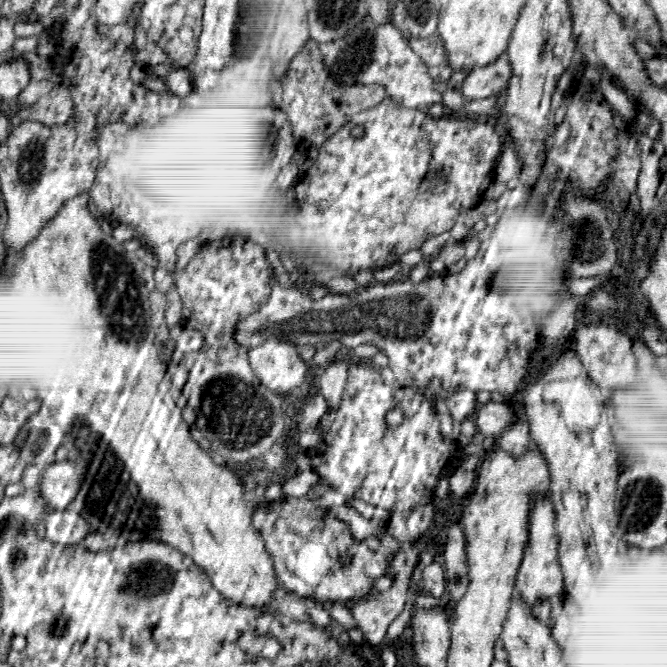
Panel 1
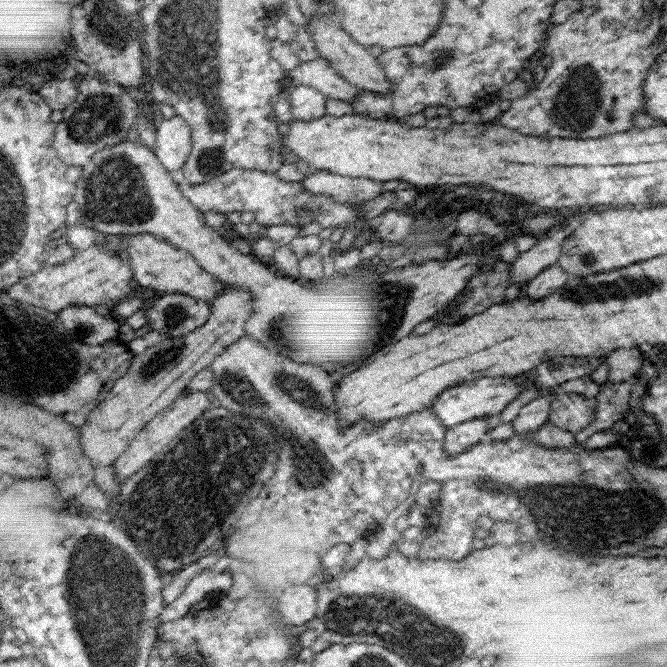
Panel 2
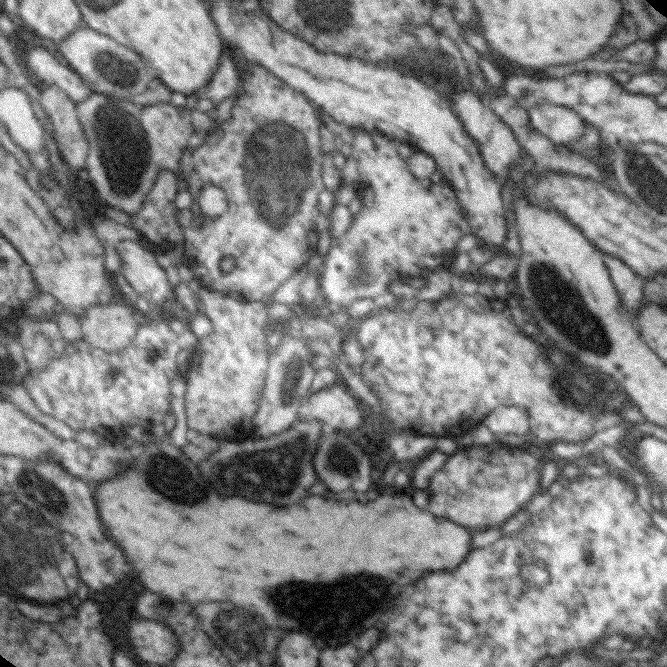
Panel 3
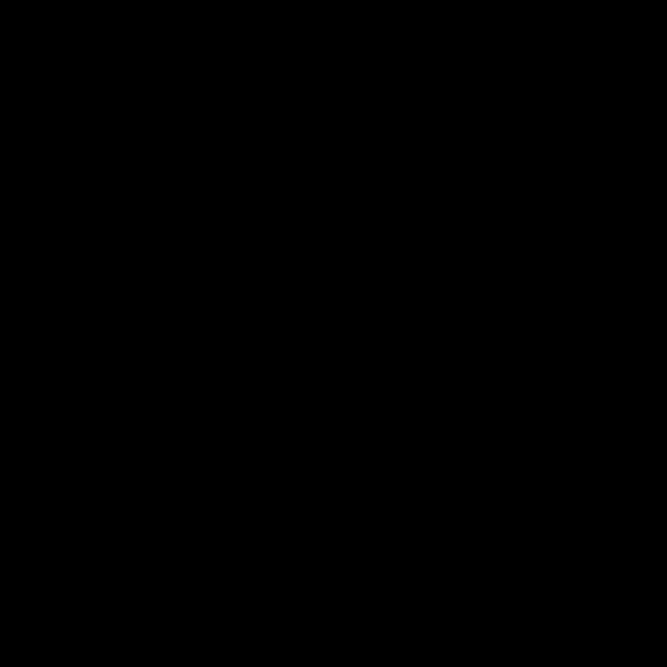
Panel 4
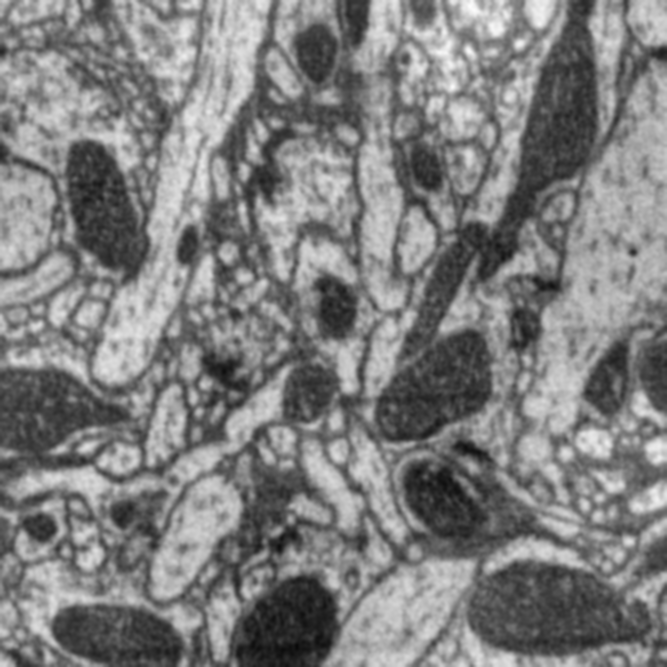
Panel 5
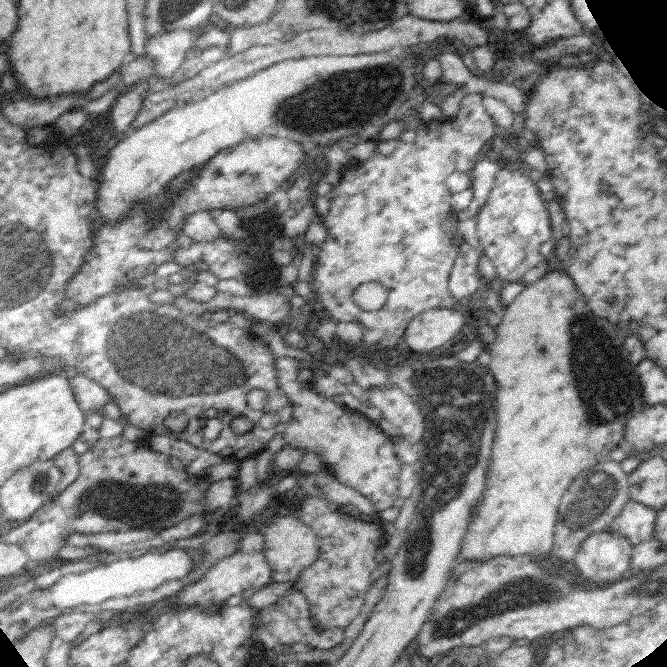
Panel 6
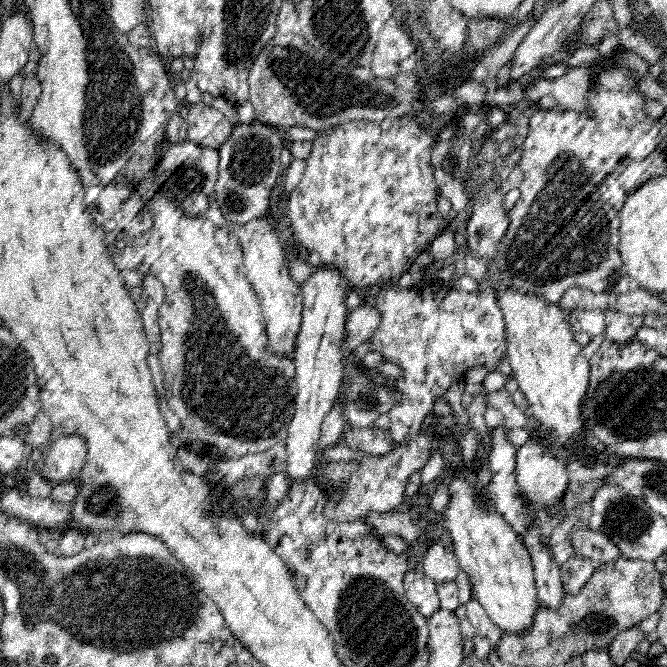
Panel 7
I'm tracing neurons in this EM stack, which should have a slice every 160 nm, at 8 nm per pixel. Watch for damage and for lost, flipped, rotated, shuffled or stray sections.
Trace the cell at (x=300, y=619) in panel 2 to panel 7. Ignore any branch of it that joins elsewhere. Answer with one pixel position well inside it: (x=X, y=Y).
(x=63, y=461)

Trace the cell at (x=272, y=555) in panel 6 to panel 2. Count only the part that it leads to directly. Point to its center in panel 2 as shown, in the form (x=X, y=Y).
(x=570, y=411)

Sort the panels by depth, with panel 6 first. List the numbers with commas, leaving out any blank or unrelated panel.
6, 3, 1, 7, 5, 2

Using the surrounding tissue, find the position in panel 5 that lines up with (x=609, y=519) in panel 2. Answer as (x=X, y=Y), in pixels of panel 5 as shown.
(x=575, y=105)

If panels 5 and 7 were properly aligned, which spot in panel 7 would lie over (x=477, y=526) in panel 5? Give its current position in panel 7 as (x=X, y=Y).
(x=189, y=526)

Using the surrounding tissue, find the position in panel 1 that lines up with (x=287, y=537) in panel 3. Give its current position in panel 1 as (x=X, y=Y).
(x=143, y=418)

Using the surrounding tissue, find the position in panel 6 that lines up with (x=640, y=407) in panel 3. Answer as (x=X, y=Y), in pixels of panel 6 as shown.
(x=471, y=49)

